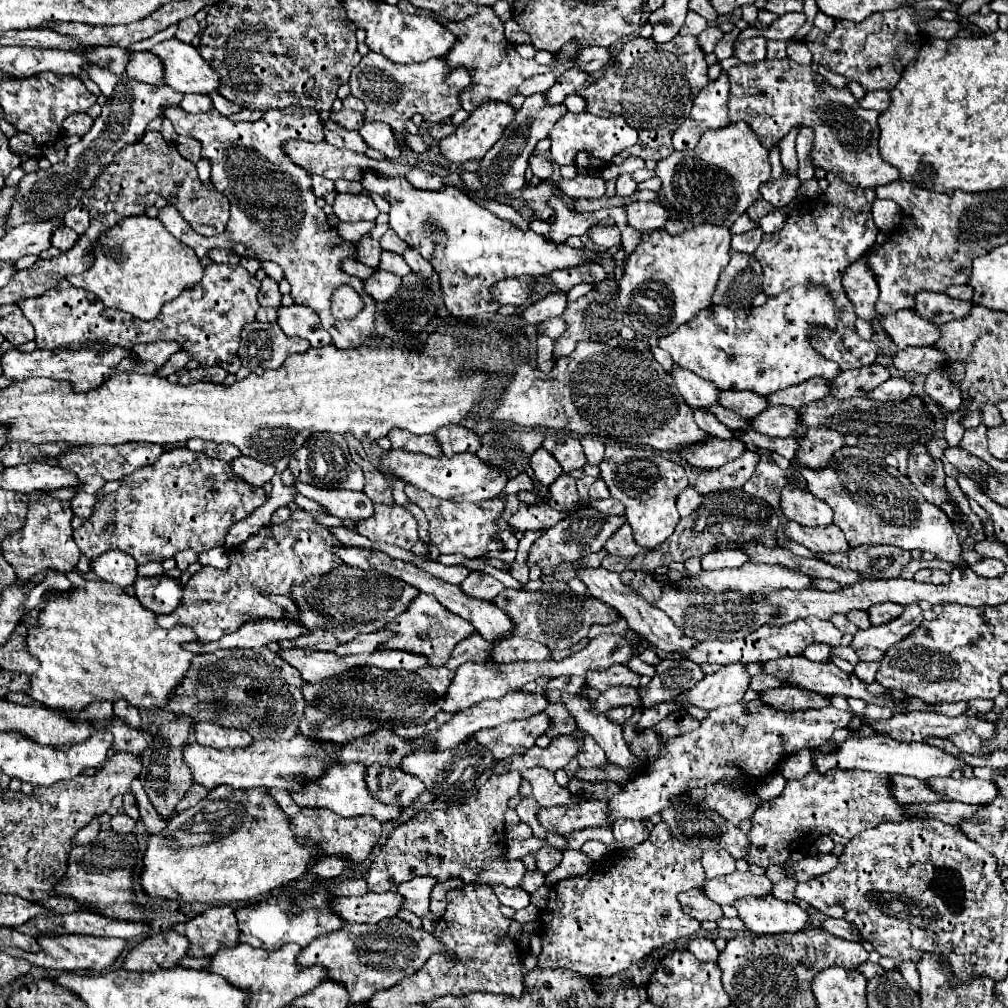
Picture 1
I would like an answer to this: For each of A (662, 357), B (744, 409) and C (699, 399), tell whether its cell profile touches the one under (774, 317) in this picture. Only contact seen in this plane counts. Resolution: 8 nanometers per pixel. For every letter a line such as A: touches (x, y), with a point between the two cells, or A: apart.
A: touches (667, 352)
B: touches (746, 390)
C: touches (699, 376)

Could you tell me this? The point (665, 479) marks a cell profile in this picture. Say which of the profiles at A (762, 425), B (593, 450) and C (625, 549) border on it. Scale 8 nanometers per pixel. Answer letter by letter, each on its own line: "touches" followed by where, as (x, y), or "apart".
A: apart
B: touches (604, 454)
C: touches (634, 536)

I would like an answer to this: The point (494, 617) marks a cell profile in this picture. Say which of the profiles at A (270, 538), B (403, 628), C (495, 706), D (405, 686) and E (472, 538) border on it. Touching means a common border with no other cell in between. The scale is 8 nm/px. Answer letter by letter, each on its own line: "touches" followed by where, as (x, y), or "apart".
A: touches (338, 554)
B: touches (450, 610)
C: apart
D: apart
E: apart

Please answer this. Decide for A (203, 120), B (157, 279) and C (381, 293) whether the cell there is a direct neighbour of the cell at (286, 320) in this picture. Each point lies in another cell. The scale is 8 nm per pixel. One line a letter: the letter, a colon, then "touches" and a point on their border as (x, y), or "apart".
A: touches (318, 317)
B: apart
C: apart

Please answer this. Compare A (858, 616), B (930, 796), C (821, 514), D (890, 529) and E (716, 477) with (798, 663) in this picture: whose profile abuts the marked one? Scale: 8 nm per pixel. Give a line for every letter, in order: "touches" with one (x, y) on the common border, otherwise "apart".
A: apart
B: apart
C: apart
D: apart
E: apart

